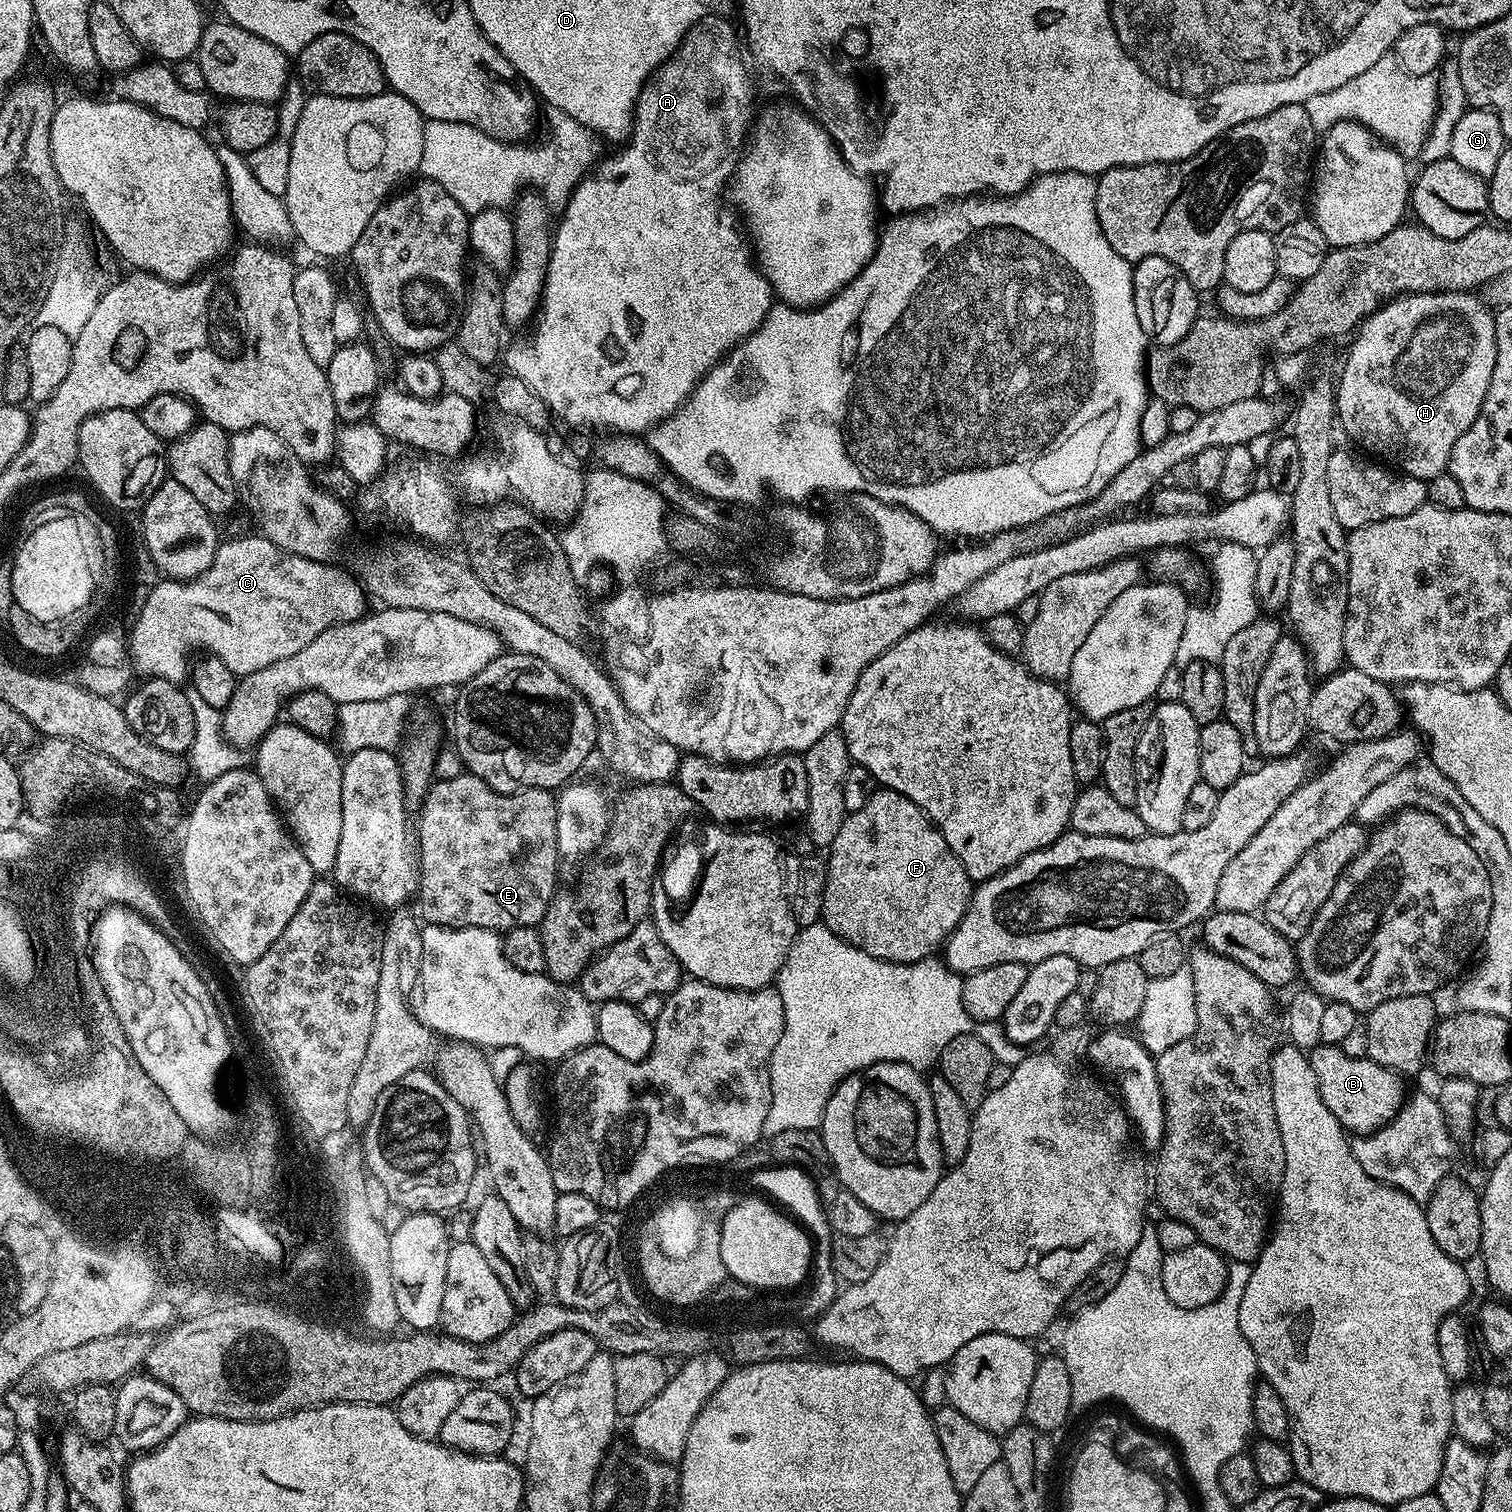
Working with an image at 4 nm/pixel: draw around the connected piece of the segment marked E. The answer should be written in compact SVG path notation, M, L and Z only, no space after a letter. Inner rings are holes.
M461 774L456 777L446 778L445 780L437 779L432 785L428 787L428 793L424 796L424 799L420 801L418 805L418 811L420 811L420 836L418 834L418 855L419 855L419 891L418 899L420 898L420 912L418 916L425 925L437 924L439 928L491 928L493 932L503 933L509 928L530 928L539 925L543 920L544 914L548 909L553 896L558 891L558 885L556 885L556 860L561 859L560 851L556 845L556 796L547 788L526 788L518 792L495 792L490 786L486 786L486 782L482 782L482 778L471 774Z

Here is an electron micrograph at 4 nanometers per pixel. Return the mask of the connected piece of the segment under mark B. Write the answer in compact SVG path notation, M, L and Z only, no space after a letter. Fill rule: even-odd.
M1319 1044L1307 1053L1310 1070L1314 1070L1314 1078L1318 1078L1318 1094L1322 1094L1322 1102L1326 1102L1326 1110L1338 1118L1340 1125L1352 1134L1376 1132L1384 1124L1395 1118L1396 1112L1404 1105L1405 1077L1399 1072L1390 1070L1386 1066L1378 1066L1378 1062L1367 1058L1350 1058L1342 1049L1334 1044Z

